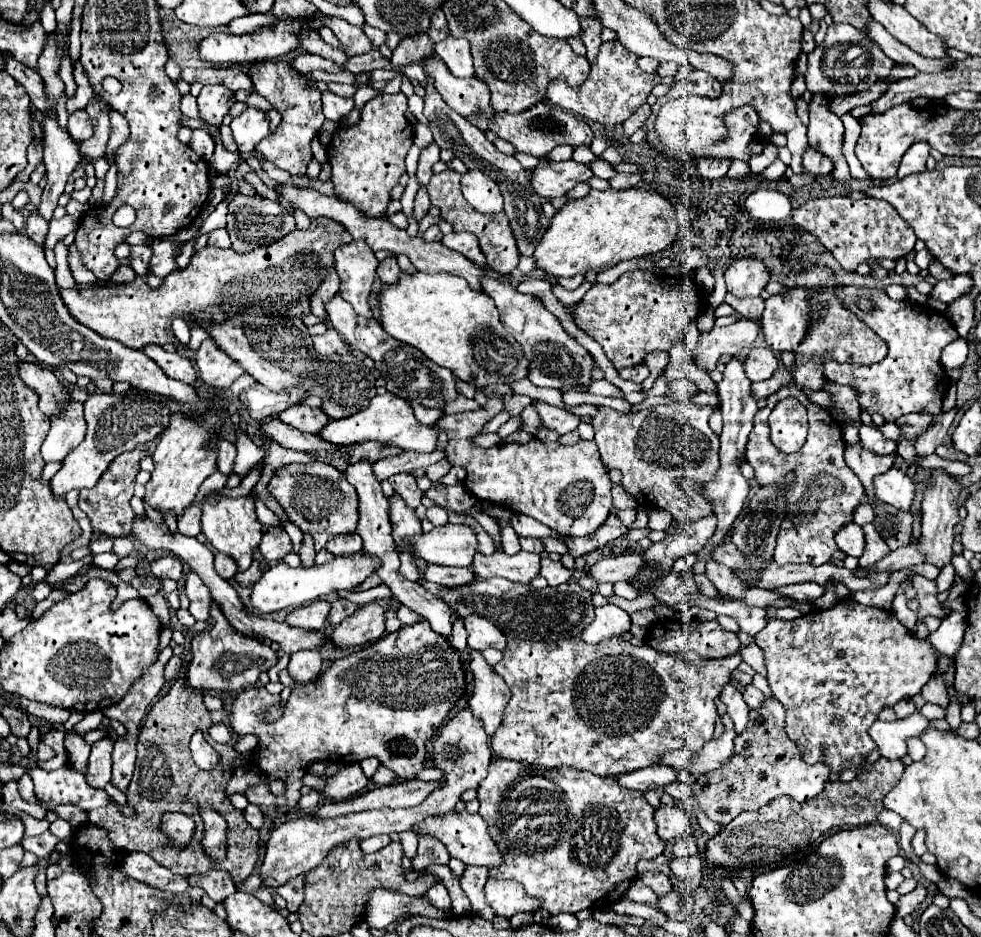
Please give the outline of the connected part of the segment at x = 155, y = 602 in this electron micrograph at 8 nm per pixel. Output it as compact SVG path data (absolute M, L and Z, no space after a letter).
M157 593L157 595L153 595L153 597L149 597L149 599L147 599L147 605L149 605L149 607L151 607L151 611L159 617L159 621L161 621L161 633L163 633L163 631L167 629L169 621L171 621L167 599L165 599L161 593Z

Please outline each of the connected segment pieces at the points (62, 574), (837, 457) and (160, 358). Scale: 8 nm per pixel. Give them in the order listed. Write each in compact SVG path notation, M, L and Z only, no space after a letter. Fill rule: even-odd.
M63 557L45 577L47 585L51 589L57 589L59 583L63 583L67 577L73 577L83 565L89 565L91 563L91 557L85 557L85 559L79 559L79 561L73 561L71 557Z
M795 385L779 389L775 395L767 399L767 407L761 409L755 415L755 427L749 435L745 457L755 469L755 481L759 485L783 483L783 477L793 471L795 481L791 483L791 489L787 491L787 507L789 513L781 525L777 547L775 547L775 563L787 565L787 563L809 563L809 565L823 565L831 559L835 553L835 535L837 531L853 521L855 509L861 505L865 497L865 487L859 483L857 475L845 465L843 459L845 443L843 443L843 431L839 421L831 415L829 409L819 407L817 403L811 403L805 393L801 393ZM785 397L797 397L807 407L809 413L809 435L805 445L795 455L783 455L769 443L769 425L767 417L777 405L777 401Z
M147 345L143 349L143 353L147 357L151 357L171 379L177 379L177 381L183 381L187 385L193 385L197 375L195 375L195 369L193 369L193 363L183 359L179 353L167 353L165 349L161 349L159 345Z

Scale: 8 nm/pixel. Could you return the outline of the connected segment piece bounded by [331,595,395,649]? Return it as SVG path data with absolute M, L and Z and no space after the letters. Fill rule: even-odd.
M393 595L387 599L375 599L371 603L361 605L351 617L339 623L333 633L331 641L339 649L355 649L365 647L379 637L385 635L385 613L393 605Z

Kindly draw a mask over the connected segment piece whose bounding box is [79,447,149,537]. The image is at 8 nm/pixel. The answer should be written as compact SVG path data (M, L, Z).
M137 447L135 451L127 451L127 453L119 455L117 459L111 461L111 467L101 475L99 483L93 489L81 489L79 507L91 519L95 531L111 535L111 537L119 537L119 535L127 535L127 531L131 529L131 519L135 517L135 513L129 505L129 499L133 497L135 477L141 471L139 461L145 455L149 455L147 447Z

